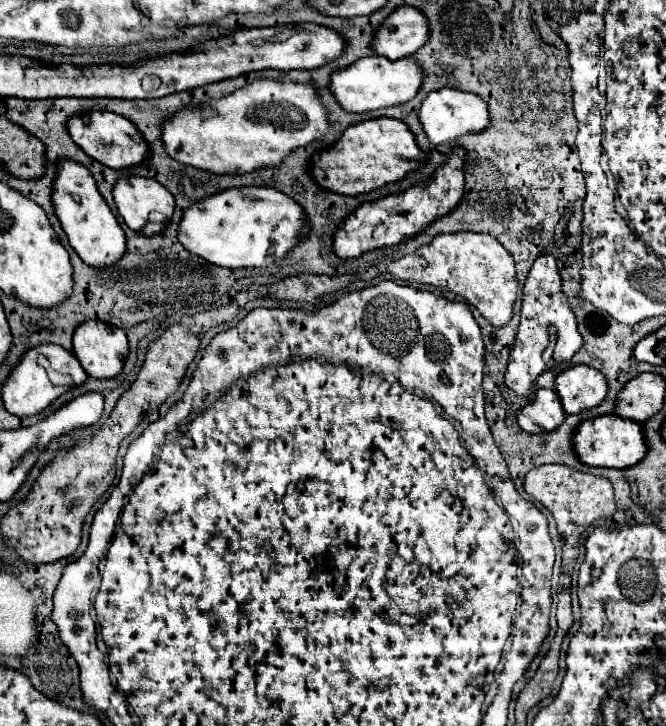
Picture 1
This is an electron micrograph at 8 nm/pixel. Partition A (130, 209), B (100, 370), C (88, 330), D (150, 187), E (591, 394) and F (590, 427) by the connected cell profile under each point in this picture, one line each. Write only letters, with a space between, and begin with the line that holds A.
A D
B C
E
F

